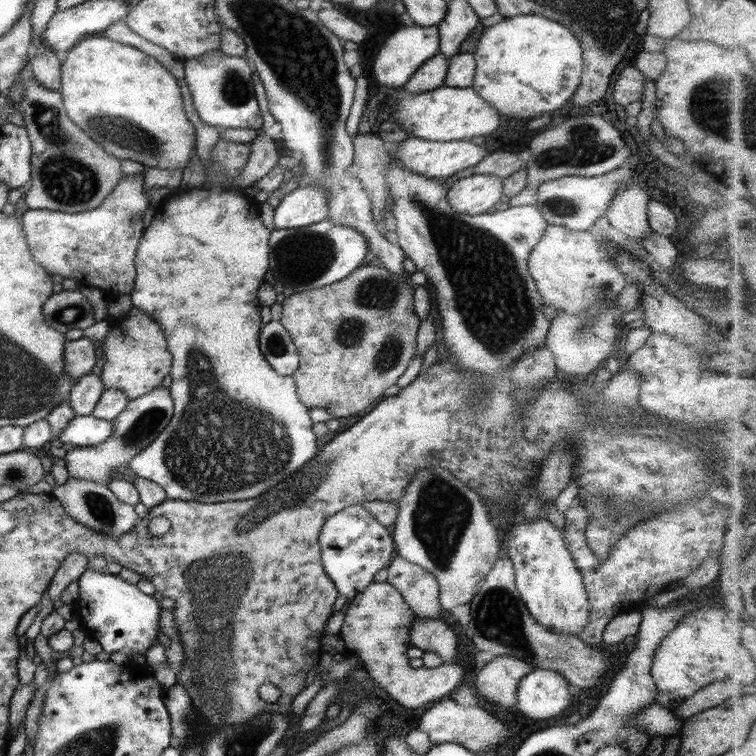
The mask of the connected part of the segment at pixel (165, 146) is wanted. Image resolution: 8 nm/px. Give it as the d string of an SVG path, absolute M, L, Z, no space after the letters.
M90 35L75 44L68 51L68 58L62 62L59 92L70 120L116 158L133 160L146 168L184 170L188 164L196 145L196 130L183 109L177 78L141 50L104 36L96 38Z

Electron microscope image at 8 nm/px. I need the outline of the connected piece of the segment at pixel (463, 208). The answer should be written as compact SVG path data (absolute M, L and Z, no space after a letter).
M493 174L454 178L448 186L447 201L460 214L484 215L501 200L505 200L503 179Z

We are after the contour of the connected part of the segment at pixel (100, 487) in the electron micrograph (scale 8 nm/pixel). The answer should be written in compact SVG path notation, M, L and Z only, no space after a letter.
M69 477L64 485L55 486L51 494L62 504L64 511L74 521L82 527L89 528L94 532L100 532L100 535L106 535L110 539L120 539L122 535L126 535L126 532L130 532L136 527L141 520L136 515L134 506L118 500L106 484Z

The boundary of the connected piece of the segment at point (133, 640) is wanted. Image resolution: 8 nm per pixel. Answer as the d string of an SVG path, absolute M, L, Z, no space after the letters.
M86 569L77 582L79 597L75 602L75 617L82 623L86 635L98 640L110 654L124 652L130 660L134 653L145 654L160 630L162 608L159 601L119 575L101 570Z

